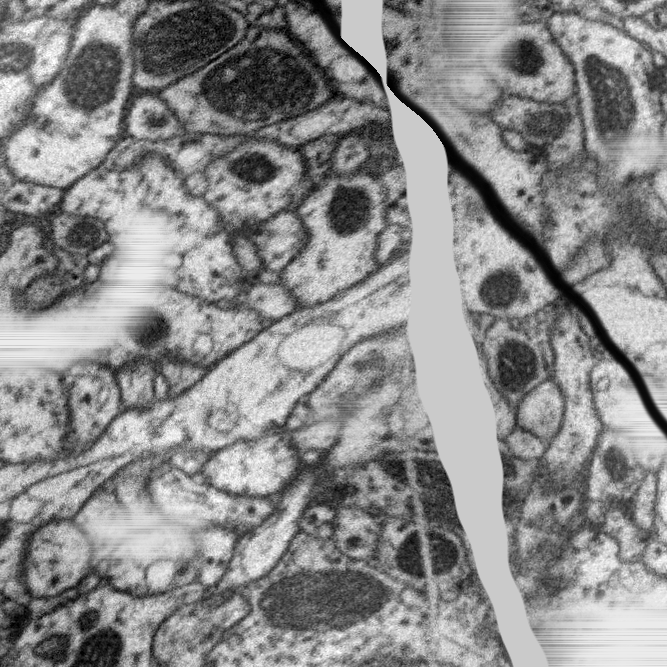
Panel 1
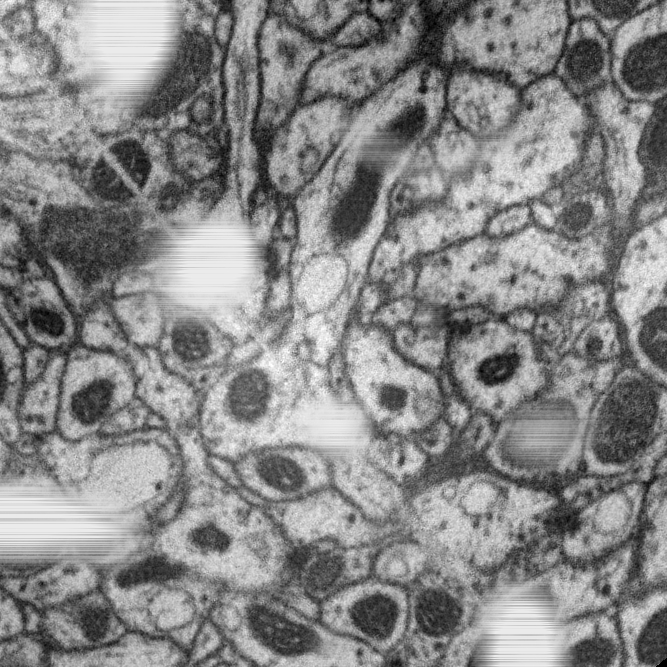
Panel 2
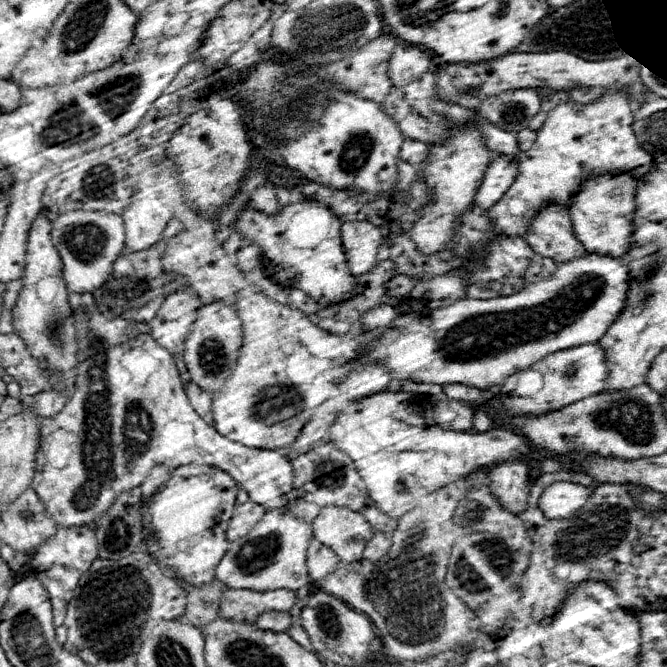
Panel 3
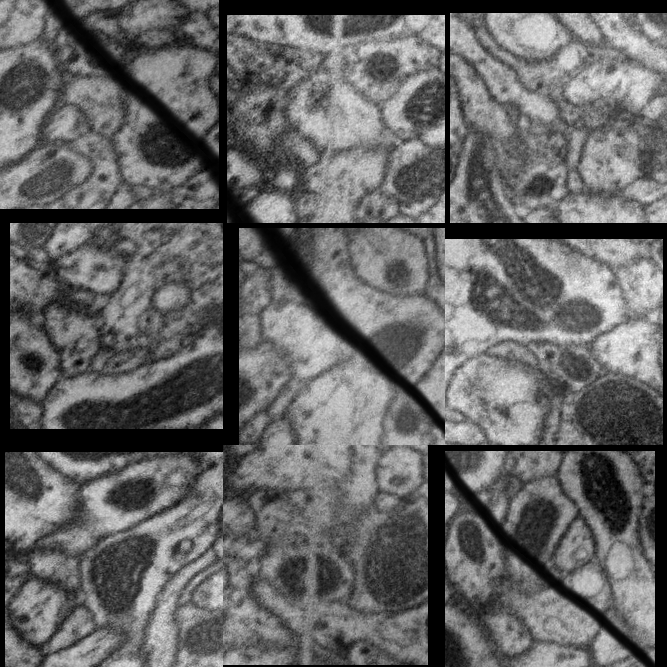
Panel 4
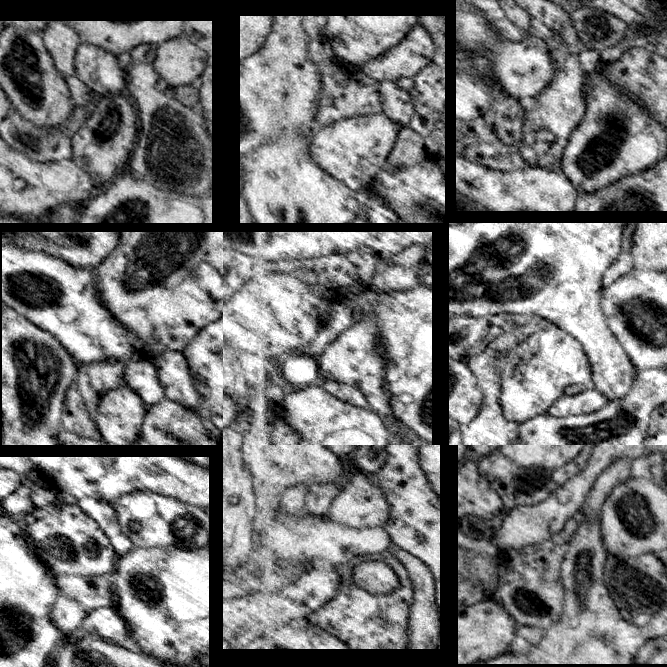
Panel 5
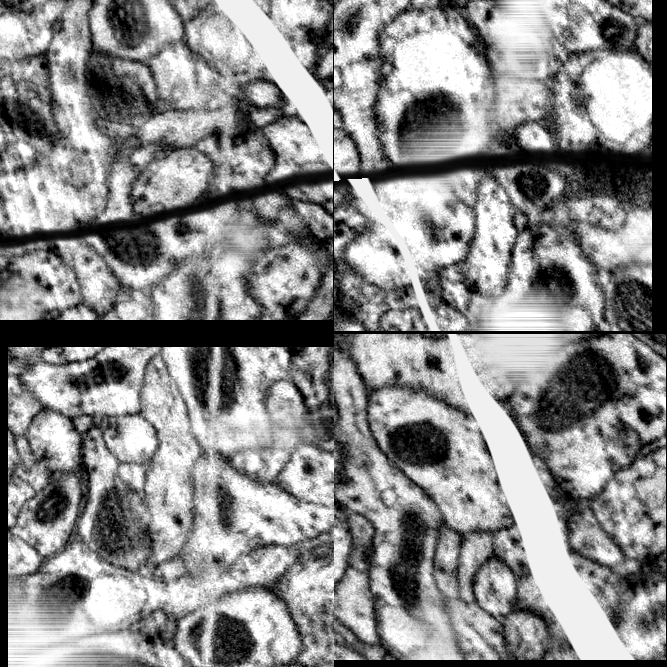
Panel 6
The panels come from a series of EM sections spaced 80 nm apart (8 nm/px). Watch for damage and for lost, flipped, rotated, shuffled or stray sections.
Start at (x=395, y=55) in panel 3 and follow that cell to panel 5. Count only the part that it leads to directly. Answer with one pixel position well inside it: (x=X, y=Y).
(x=103, y=623)

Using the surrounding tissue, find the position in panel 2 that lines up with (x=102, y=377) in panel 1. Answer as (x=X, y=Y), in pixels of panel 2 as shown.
(x=479, y=112)

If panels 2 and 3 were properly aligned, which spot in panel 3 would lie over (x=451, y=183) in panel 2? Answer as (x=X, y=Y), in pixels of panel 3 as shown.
(x=528, y=241)

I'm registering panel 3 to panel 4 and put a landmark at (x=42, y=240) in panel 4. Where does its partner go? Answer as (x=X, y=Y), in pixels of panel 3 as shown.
(x=512, y=129)

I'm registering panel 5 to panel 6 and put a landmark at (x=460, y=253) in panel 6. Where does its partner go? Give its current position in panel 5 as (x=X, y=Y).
(x=528, y=89)

